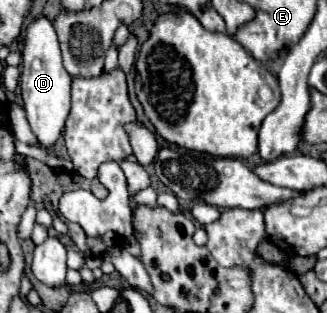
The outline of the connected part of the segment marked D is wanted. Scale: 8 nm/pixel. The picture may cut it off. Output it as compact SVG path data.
M48 18L34 20L26 30L20 88L22 88L26 120L30 124L32 134L36 136L36 146L46 150L48 154L54 154L56 140L62 136L64 122L70 112L70 84L72 84L72 76L62 66L60 44L54 26L50 24Z

